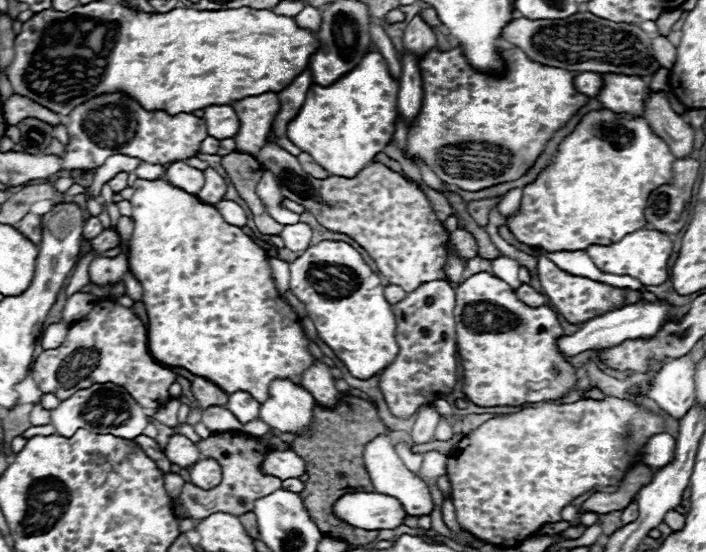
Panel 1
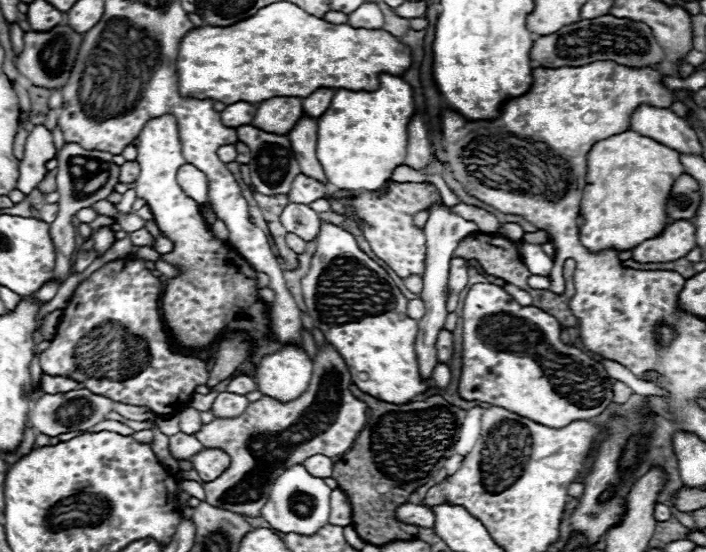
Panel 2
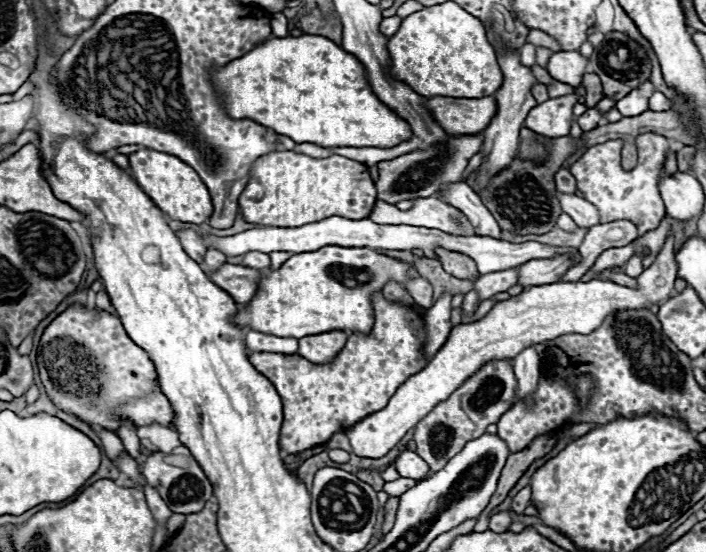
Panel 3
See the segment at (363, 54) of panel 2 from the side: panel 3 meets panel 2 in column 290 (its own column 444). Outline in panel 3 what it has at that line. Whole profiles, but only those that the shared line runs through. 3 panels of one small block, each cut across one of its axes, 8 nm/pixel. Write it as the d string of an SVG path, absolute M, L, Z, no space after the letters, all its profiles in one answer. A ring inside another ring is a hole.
M454 2L428 6L406 16L400 30L390 36L388 52L392 76L406 82L420 96L484 98L496 94L502 86L502 70L486 38L484 24Z

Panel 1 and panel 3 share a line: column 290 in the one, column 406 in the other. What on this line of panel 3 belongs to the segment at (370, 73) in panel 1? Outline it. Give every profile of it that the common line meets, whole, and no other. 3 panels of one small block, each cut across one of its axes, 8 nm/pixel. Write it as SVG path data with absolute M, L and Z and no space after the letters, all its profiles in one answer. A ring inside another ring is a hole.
M304 34L298 38L268 38L266 42L252 48L246 56L218 68L212 74L212 80L216 90L222 94L226 112L232 118L256 120L258 124L292 138L296 144L310 142L322 148L394 148L412 138L410 124L394 110L390 110L384 102L380 102L378 96L372 92L364 74L364 64L354 54L346 52L324 36Z

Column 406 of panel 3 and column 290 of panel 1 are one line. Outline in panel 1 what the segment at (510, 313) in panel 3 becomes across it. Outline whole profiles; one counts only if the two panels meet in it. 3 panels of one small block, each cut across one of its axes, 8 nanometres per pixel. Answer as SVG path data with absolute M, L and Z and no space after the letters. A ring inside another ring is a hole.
M274 378L266 402L260 404L260 420L280 432L302 432L310 424L314 396L288 378Z

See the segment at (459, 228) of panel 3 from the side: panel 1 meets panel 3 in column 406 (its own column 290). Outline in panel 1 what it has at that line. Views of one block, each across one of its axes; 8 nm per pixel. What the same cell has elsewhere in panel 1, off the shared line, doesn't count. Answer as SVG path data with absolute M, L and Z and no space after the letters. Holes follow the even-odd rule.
M264 172L262 180L260 180L258 186L256 186L256 192L258 192L260 200L264 202L266 210L270 212L270 216L272 216L274 220L278 220L278 224L288 226L288 224L296 224L296 222L298 222L298 214L282 206L284 196L282 196L280 186L278 186L278 182L274 180L272 172Z

